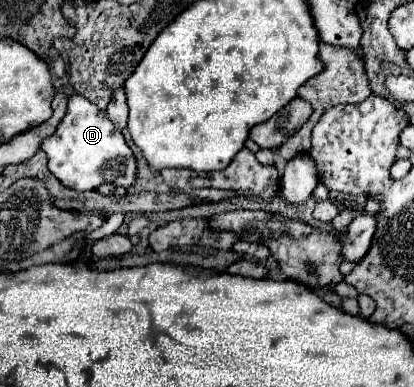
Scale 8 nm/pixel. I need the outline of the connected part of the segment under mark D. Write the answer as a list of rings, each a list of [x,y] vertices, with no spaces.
[[[71,94],[67,112],[57,130],[41,142],[41,150],[47,154],[49,170],[61,180],[61,184],[73,190],[93,190],[101,182],[115,182],[117,186],[131,186],[135,180],[135,158],[125,144],[123,134],[111,124],[103,110],[95,108],[79,94]]]

